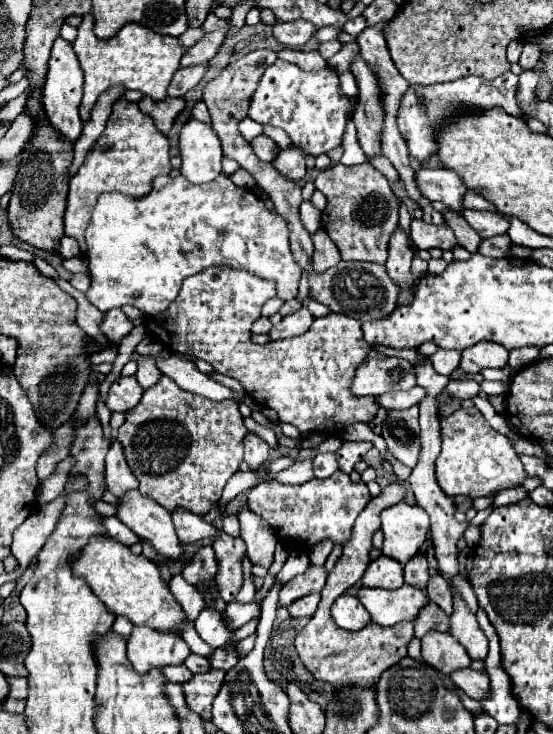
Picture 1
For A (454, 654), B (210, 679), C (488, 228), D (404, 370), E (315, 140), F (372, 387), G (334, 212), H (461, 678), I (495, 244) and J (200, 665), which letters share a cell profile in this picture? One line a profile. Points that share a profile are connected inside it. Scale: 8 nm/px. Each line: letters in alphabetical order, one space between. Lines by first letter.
A
B
C
D F
E
G
H
I
J

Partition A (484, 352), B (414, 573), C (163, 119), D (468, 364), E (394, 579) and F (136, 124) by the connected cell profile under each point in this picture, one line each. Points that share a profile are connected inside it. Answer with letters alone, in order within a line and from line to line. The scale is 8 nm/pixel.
A D
B
C
E
F

